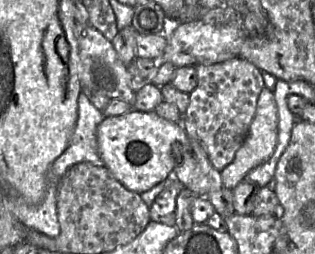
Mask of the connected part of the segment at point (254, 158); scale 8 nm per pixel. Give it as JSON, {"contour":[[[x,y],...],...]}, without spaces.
{"contour":[[[266,86],[259,94],[255,116],[234,160],[221,173],[225,188],[233,189],[247,173],[272,155],[277,143],[278,117],[273,92]]]}

